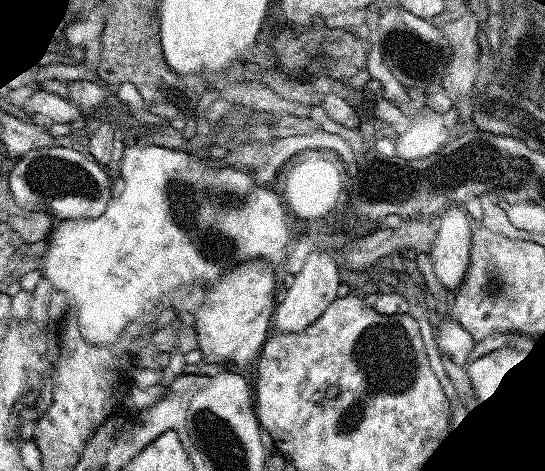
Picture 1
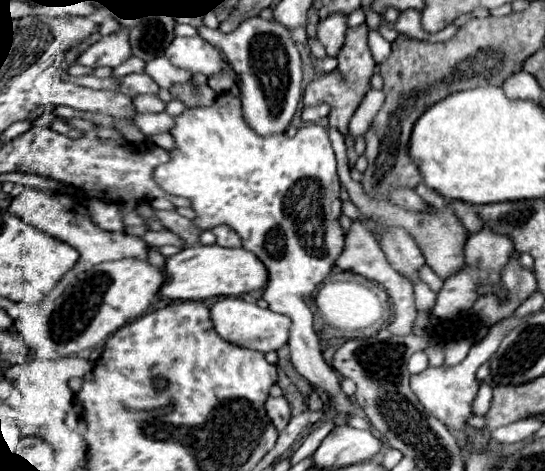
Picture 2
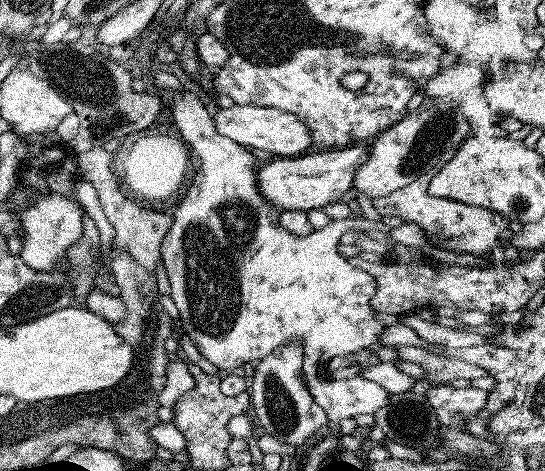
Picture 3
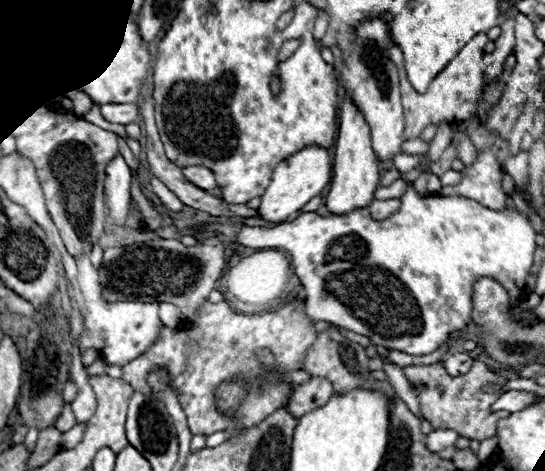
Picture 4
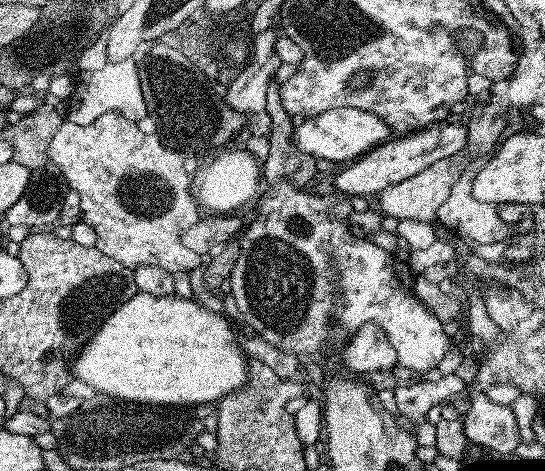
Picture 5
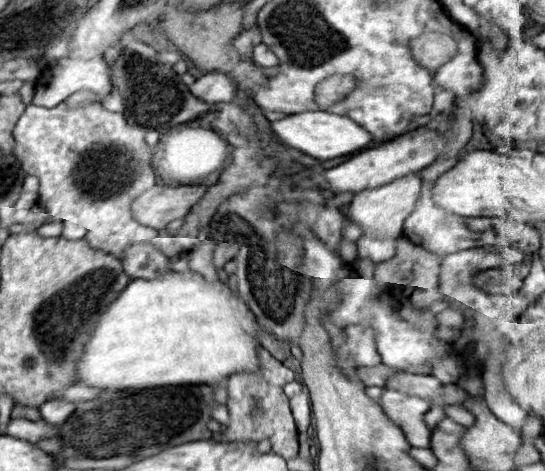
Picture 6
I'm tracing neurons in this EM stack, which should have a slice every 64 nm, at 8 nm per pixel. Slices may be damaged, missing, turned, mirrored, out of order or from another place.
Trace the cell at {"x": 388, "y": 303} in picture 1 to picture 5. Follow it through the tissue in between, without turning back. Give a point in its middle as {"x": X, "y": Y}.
{"x": 289, "y": 52}

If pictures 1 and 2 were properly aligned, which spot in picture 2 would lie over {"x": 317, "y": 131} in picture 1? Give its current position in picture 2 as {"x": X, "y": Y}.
{"x": 411, "y": 293}

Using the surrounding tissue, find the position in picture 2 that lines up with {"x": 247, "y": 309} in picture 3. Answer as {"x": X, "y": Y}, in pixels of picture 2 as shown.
{"x": 278, "y": 188}

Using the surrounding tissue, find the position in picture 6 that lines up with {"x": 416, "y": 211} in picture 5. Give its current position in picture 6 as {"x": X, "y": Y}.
{"x": 385, "y": 221}

